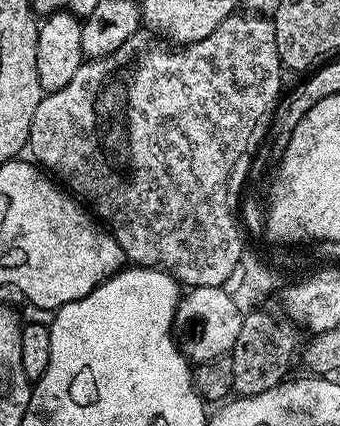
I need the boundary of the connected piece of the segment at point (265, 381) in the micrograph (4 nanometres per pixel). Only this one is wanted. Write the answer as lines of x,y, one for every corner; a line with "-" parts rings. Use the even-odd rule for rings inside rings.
265,309
247,311
241,330
229,352
231,361
231,386
238,396
256,395
284,382
288,376
289,361
296,356
301,343
300,330
291,320
275,317

